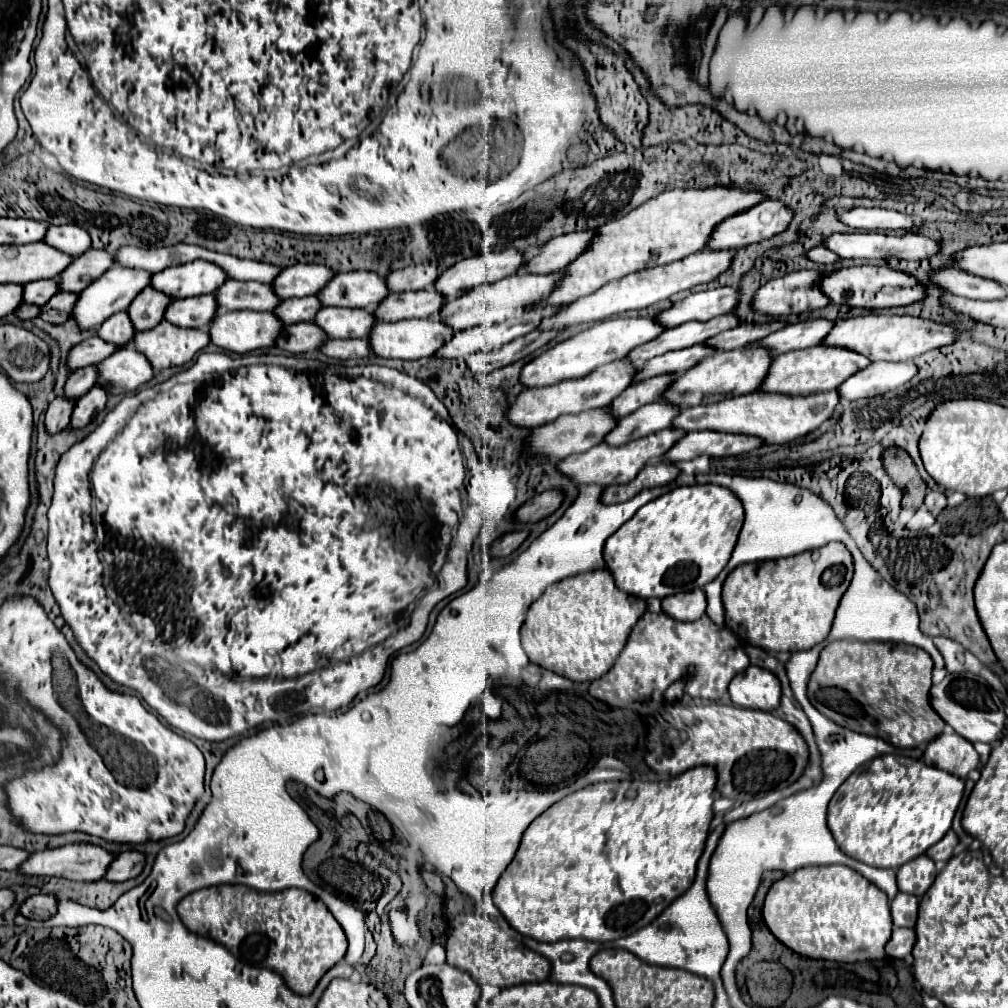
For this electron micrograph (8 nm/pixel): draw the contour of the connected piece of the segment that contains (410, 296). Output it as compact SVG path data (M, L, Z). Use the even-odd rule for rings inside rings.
M417 290L417 292L401 292L389 294L377 308L373 316L381 322L399 322L411 318L429 318L437 314L443 306L443 296L437 290Z

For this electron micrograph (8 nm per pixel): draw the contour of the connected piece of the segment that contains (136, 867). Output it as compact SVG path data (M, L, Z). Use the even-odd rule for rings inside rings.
M127 850L123 854L119 854L111 866L107 868L103 880L109 880L109 882L125 882L133 876L139 876L141 868L145 864L145 856L141 852L133 852L133 850Z

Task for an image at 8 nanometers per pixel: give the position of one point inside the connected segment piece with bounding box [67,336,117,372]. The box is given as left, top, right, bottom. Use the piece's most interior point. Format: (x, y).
(91, 351)

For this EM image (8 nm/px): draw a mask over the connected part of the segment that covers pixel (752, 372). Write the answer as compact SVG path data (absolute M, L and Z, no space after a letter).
M741 348L741 350L729 350L729 352L725 350L713 352L709 360L701 360L701 364L677 376L669 384L669 390L663 392L663 400L677 408L685 408L685 406L711 404L717 400L755 392L759 384L765 380L769 364L771 364L771 354L765 348Z

